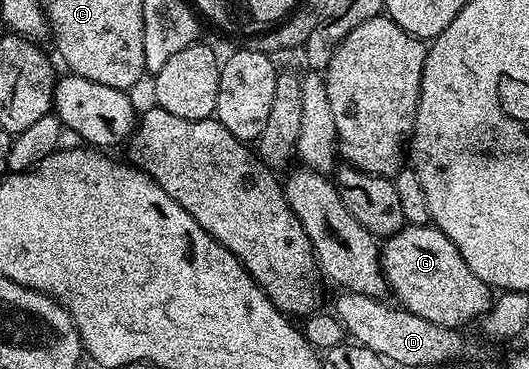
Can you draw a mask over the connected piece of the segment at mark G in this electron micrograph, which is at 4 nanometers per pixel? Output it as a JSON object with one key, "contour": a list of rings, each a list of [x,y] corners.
{"contour":[[[405,225],[398,233],[387,236],[382,243],[380,264],[384,267],[384,280],[388,283],[391,294],[396,294],[395,302],[418,317],[426,317],[426,321],[434,321],[434,325],[460,329],[465,326],[463,323],[468,323],[471,319],[479,320],[492,306],[494,295],[488,284],[473,273],[470,265],[466,265],[462,253],[458,253],[450,237],[446,237],[446,233],[434,225]]]}

